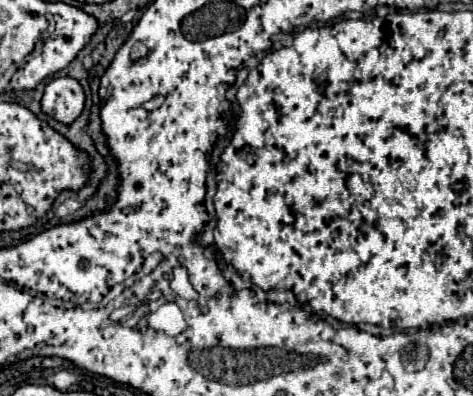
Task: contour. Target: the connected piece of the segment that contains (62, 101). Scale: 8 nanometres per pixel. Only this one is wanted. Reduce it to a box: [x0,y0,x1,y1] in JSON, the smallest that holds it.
[41,76,85,124]

